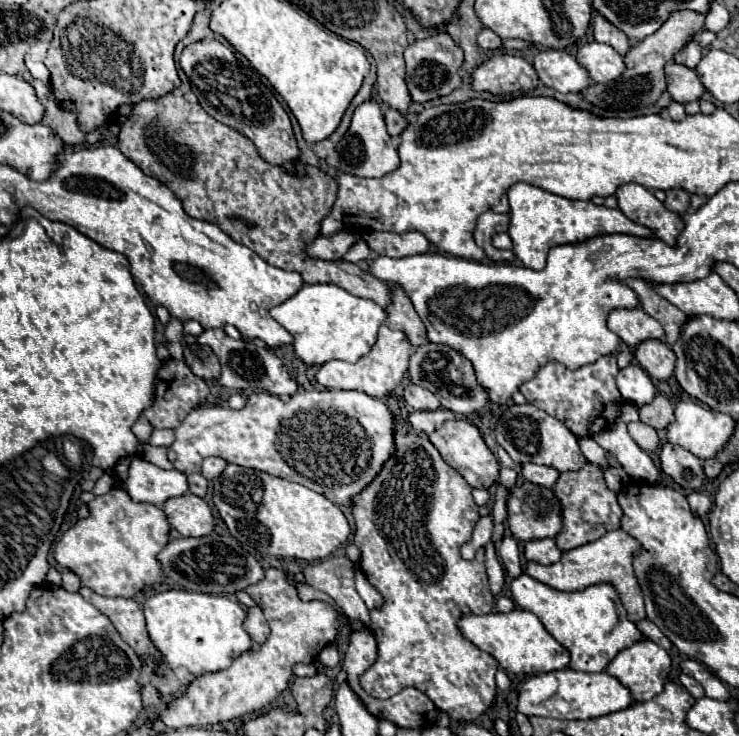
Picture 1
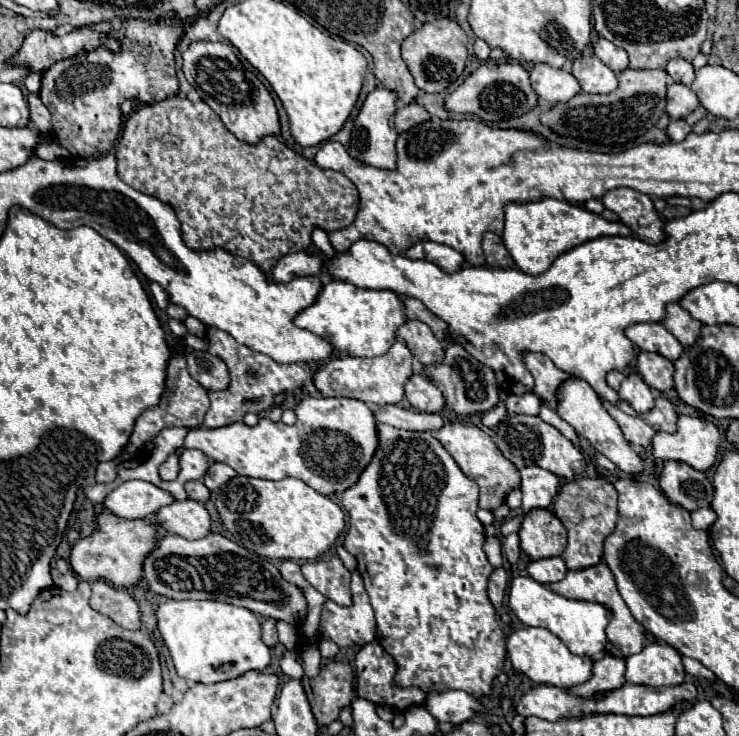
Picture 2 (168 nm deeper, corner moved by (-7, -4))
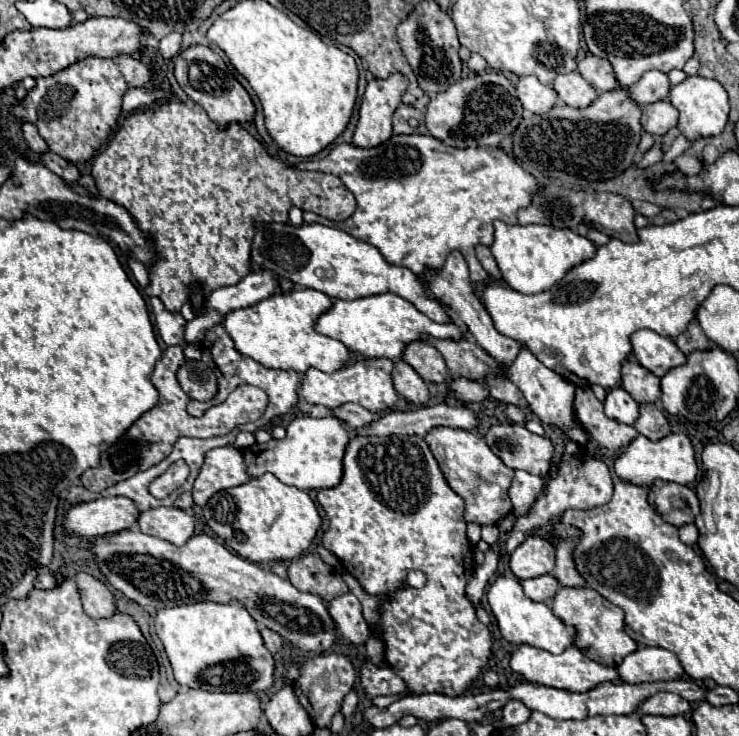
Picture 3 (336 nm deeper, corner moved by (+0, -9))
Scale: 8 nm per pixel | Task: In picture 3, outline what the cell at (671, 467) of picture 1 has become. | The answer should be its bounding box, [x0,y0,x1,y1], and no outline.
[648,482,700,528]

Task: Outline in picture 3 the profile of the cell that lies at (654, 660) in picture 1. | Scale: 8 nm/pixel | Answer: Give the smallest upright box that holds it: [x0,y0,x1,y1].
[618,646,684,684]

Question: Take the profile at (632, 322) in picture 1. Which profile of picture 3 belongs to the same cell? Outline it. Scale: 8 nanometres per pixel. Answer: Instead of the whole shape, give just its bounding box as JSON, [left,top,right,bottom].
[632,330,686,378]

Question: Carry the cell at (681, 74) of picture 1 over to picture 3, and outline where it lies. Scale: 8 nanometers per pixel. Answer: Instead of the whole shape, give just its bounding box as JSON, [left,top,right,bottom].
[642,102,678,138]

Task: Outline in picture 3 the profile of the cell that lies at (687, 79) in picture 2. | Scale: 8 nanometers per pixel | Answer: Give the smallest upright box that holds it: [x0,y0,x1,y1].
[626,70,670,106]

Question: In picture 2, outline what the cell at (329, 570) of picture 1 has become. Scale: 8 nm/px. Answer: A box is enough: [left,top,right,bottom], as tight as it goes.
[301,555,353,607]

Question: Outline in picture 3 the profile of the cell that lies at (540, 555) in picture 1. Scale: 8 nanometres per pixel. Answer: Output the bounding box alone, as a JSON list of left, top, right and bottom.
[522,574,558,602]

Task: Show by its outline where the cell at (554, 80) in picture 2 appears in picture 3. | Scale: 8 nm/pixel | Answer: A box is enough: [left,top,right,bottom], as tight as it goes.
[516,76,558,114]

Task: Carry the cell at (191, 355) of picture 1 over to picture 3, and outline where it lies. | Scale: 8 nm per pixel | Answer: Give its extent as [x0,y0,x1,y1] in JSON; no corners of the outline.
[176,360,218,402]

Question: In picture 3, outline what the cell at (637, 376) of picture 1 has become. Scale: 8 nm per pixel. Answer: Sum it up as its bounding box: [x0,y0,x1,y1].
[604,386,638,424]

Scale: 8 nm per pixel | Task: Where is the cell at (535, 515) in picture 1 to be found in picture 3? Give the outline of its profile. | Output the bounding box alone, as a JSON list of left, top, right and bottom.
[510,536,556,580]

